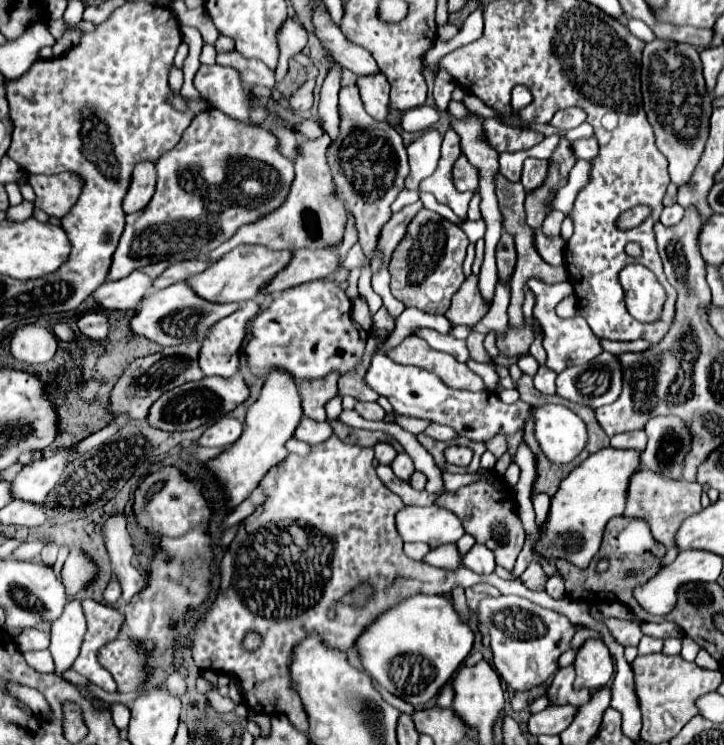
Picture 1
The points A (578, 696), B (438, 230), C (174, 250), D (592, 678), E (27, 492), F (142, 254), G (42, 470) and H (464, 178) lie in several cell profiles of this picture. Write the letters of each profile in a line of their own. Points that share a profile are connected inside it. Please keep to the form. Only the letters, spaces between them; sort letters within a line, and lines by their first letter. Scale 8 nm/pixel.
A
B
C F
D
E G
H

